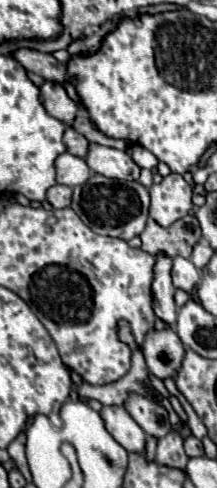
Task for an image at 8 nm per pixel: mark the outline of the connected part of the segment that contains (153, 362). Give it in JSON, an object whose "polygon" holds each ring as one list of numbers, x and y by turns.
{"polygon":[[154,328,148,330,142,344,142,352,146,358,148,372,158,376,160,380,174,378,184,360,184,344,172,328,160,332]]}

